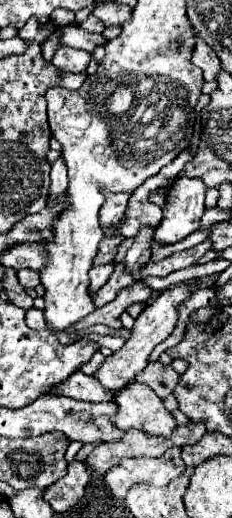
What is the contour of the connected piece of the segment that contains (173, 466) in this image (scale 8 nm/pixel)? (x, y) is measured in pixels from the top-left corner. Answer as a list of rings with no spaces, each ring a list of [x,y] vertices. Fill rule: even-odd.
[[[169,448],[159,458],[125,458],[105,474],[109,494],[117,500],[123,500],[127,496],[127,490],[139,482],[167,486],[171,480],[179,478],[185,472],[185,462],[179,454],[181,448]]]

